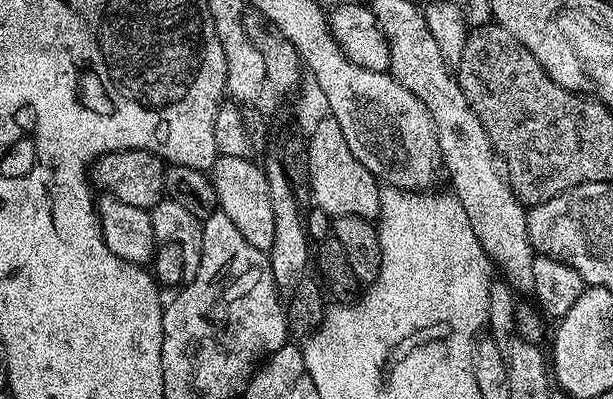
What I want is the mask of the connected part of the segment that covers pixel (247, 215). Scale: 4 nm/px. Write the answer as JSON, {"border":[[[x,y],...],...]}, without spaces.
{"border":[[[219,156],[212,169],[212,179],[218,207],[240,230],[248,246],[269,253],[272,237],[276,235],[276,217],[272,214],[272,194],[268,186],[266,169],[261,163],[253,164],[253,159],[244,156]]]}

